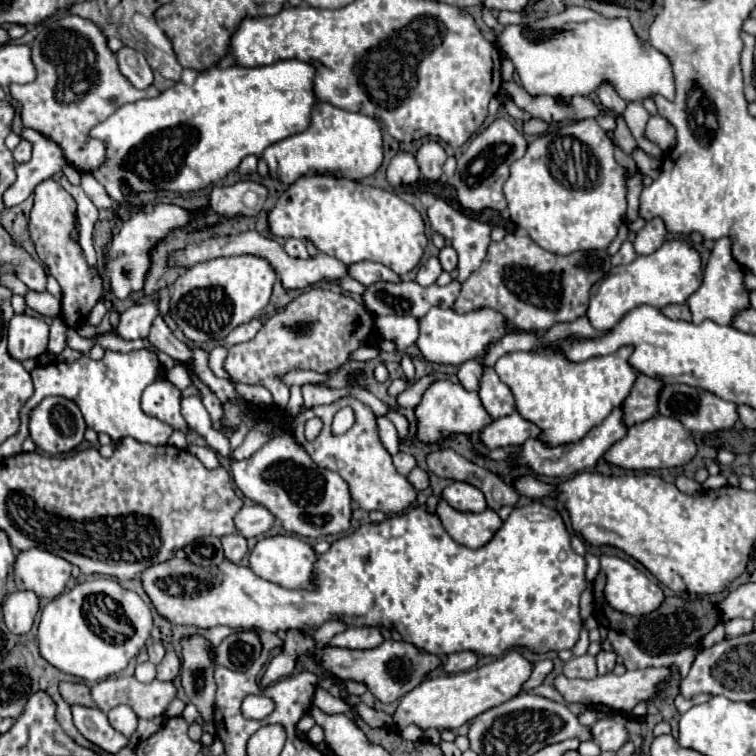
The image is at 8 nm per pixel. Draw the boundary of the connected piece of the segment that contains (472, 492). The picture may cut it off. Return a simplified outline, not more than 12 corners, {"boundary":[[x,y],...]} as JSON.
{"boundary":[[466,482],[442,492],[460,512],[486,510],[484,494]]}

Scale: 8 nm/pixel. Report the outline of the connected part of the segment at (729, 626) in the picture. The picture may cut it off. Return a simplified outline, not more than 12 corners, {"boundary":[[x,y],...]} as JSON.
{"boundary":[[732,618],[726,622],[728,636],[750,632],[750,620]]}

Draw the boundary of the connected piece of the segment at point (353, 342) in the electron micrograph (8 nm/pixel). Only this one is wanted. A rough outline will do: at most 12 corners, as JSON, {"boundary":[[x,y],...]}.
{"boundary":[[312,288],[230,346],[226,370],[262,384],[330,372],[362,346],[396,352],[352,296]]}

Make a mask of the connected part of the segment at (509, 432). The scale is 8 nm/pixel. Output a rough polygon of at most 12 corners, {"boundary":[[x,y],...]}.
{"boundary":[[518,416],[488,424],[480,438],[488,448],[524,444],[542,430]]}

